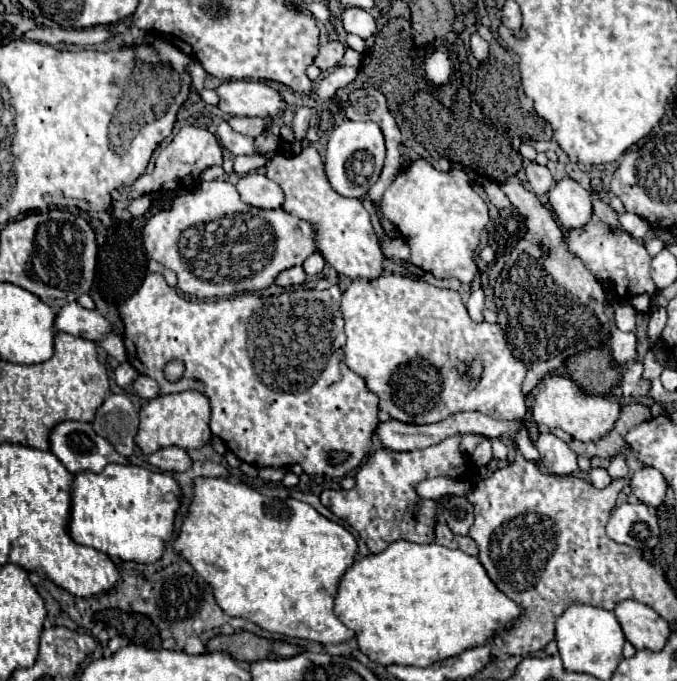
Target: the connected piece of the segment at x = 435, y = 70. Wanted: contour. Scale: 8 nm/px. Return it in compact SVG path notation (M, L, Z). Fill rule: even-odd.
M434 51L426 59L426 77L434 85L444 85L452 73L452 65L448 61L448 55L444 51Z

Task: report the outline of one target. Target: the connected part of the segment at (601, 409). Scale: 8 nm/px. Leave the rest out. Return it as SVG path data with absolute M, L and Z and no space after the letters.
M546 375L536 389L532 413L538 425L546 425L550 429L560 427L578 441L598 441L600 437L604 437L604 433L612 431L612 425L616 423L620 409L622 407L616 401L610 401L606 397L588 395L574 381L566 377Z

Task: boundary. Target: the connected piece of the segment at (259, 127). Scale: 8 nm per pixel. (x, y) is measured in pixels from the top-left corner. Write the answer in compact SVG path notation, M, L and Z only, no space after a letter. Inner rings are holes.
M230 117L228 123L234 131L250 137L258 137L266 129L266 121L260 117Z

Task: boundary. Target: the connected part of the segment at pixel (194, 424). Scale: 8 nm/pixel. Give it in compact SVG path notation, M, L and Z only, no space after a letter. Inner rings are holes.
M184 391L184 393L160 395L156 399L150 399L140 407L138 417L140 417L140 425L138 425L134 443L140 447L144 455L152 455L158 449L164 449L170 445L176 445L188 451L200 449L202 445L210 443L210 437L212 437L212 431L208 427L210 403L198 391Z

